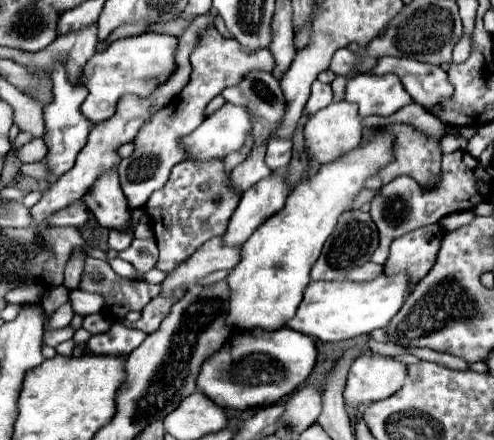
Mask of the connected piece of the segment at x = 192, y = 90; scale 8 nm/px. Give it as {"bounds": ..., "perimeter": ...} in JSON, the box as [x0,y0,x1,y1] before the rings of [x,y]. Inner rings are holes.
{"bounds":[118,27,274,209],"perimeter":[[[214,27],[208,29],[202,35],[202,41],[190,55],[192,63],[192,79],[190,83],[180,91],[180,95],[166,105],[166,109],[158,109],[146,125],[138,131],[138,137],[132,141],[134,143],[134,153],[126,159],[120,161],[118,165],[118,175],[120,175],[120,187],[128,199],[130,209],[144,207],[148,197],[156,191],[162,189],[168,181],[170,169],[188,159],[186,149],[182,149],[182,137],[190,135],[204,119],[206,119],[206,105],[222,93],[222,89],[236,85],[248,71],[252,69],[262,69],[262,71],[272,71],[274,67],[274,57],[268,53],[268,49],[258,49],[254,53],[246,53],[242,45],[234,39],[224,39]]]}

